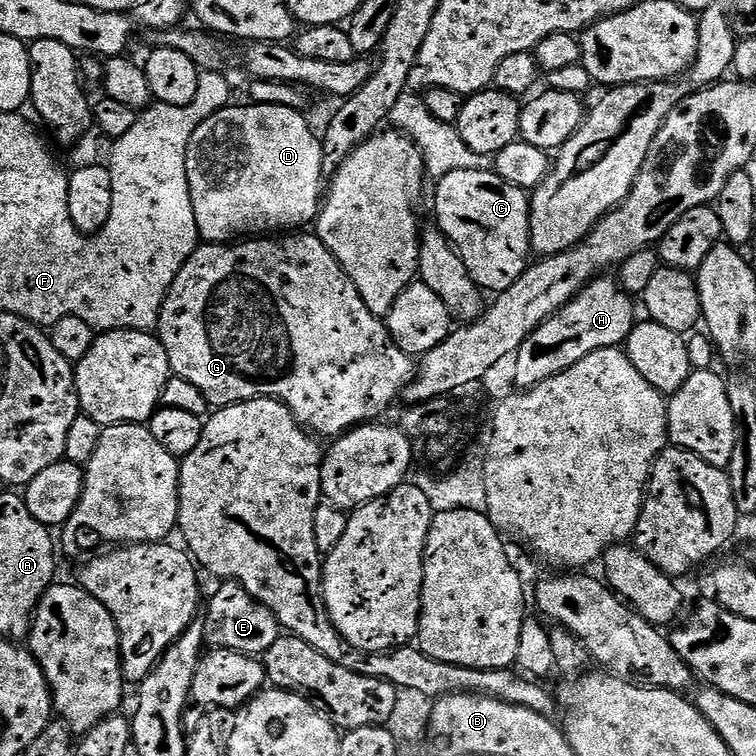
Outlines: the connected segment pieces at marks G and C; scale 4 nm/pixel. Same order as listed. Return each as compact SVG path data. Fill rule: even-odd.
M280 234L275 238L244 238L239 242L213 244L201 243L186 258L182 270L170 286L160 311L158 335L162 346L166 346L166 354L170 358L173 376L186 378L186 382L194 382L198 390L208 399L213 409L225 408L238 402L253 400L259 396L268 396L272 400L281 400L294 414L294 418L309 433L321 432L327 438L335 438L358 424L376 422L392 403L402 396L402 389L414 375L413 357L406 355L388 333L388 325L362 302L354 282L342 270L342 266L334 258L319 236L309 234Z
M486 169L454 170L439 177L437 184L435 223L459 252L473 282L488 294L514 286L528 269L532 252L529 193Z

